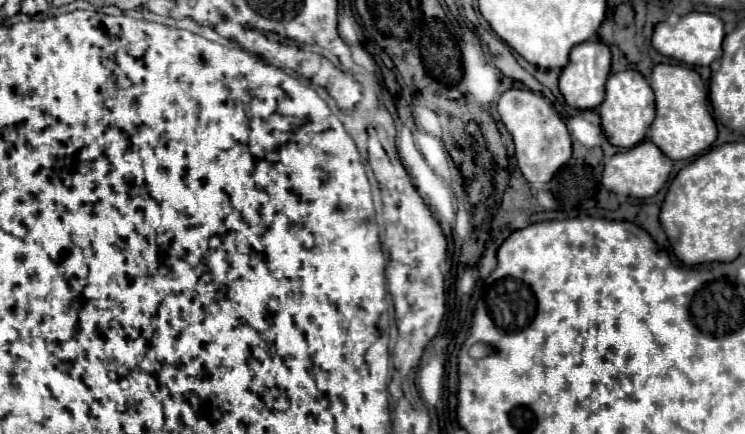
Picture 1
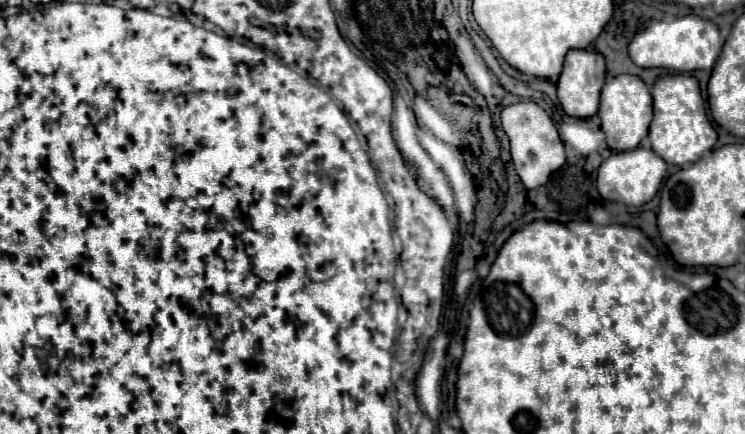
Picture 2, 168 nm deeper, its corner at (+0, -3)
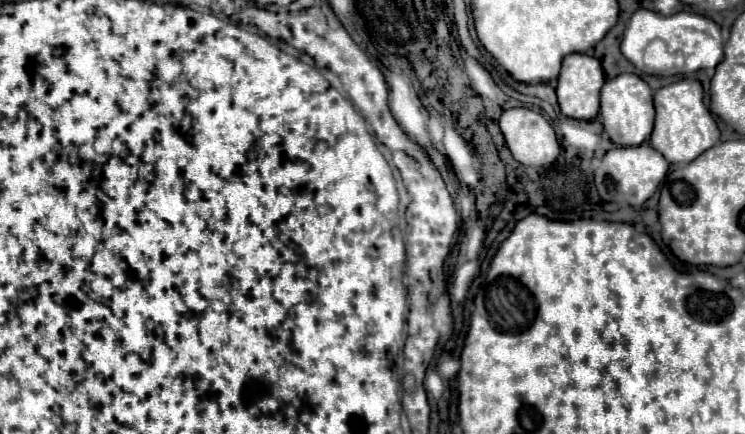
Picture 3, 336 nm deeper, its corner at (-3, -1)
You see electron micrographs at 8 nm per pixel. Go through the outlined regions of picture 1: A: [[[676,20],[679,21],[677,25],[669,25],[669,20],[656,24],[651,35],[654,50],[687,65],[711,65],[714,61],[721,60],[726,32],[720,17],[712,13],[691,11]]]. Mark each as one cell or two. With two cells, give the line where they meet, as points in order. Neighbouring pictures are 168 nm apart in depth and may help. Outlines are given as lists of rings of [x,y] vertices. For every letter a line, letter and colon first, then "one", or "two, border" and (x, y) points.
A: one

